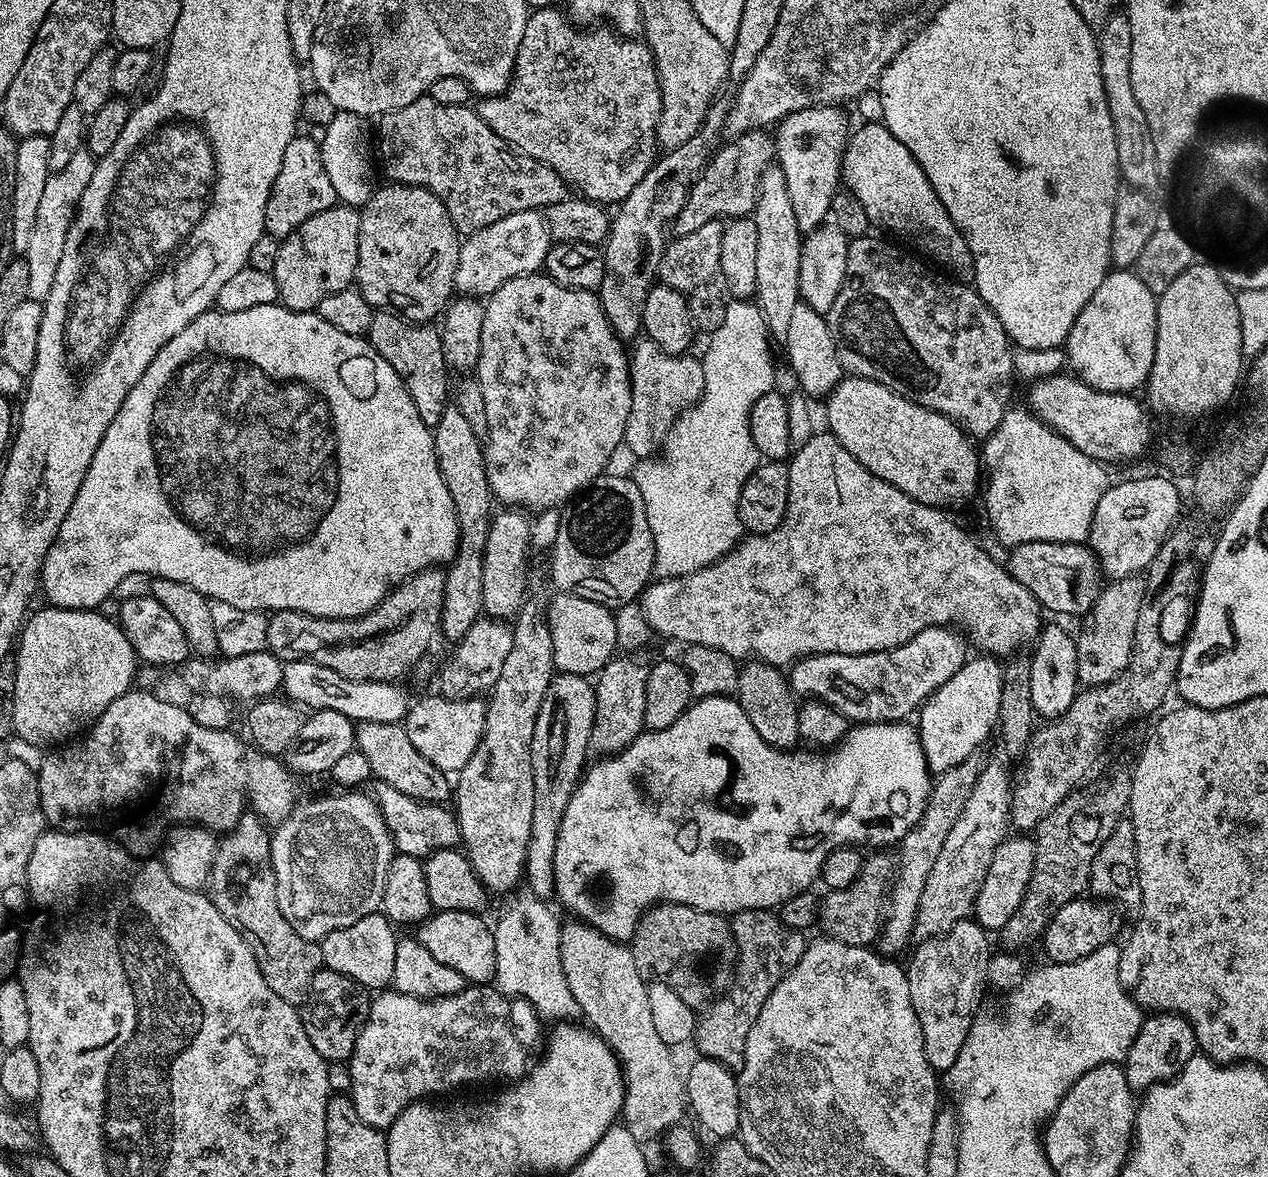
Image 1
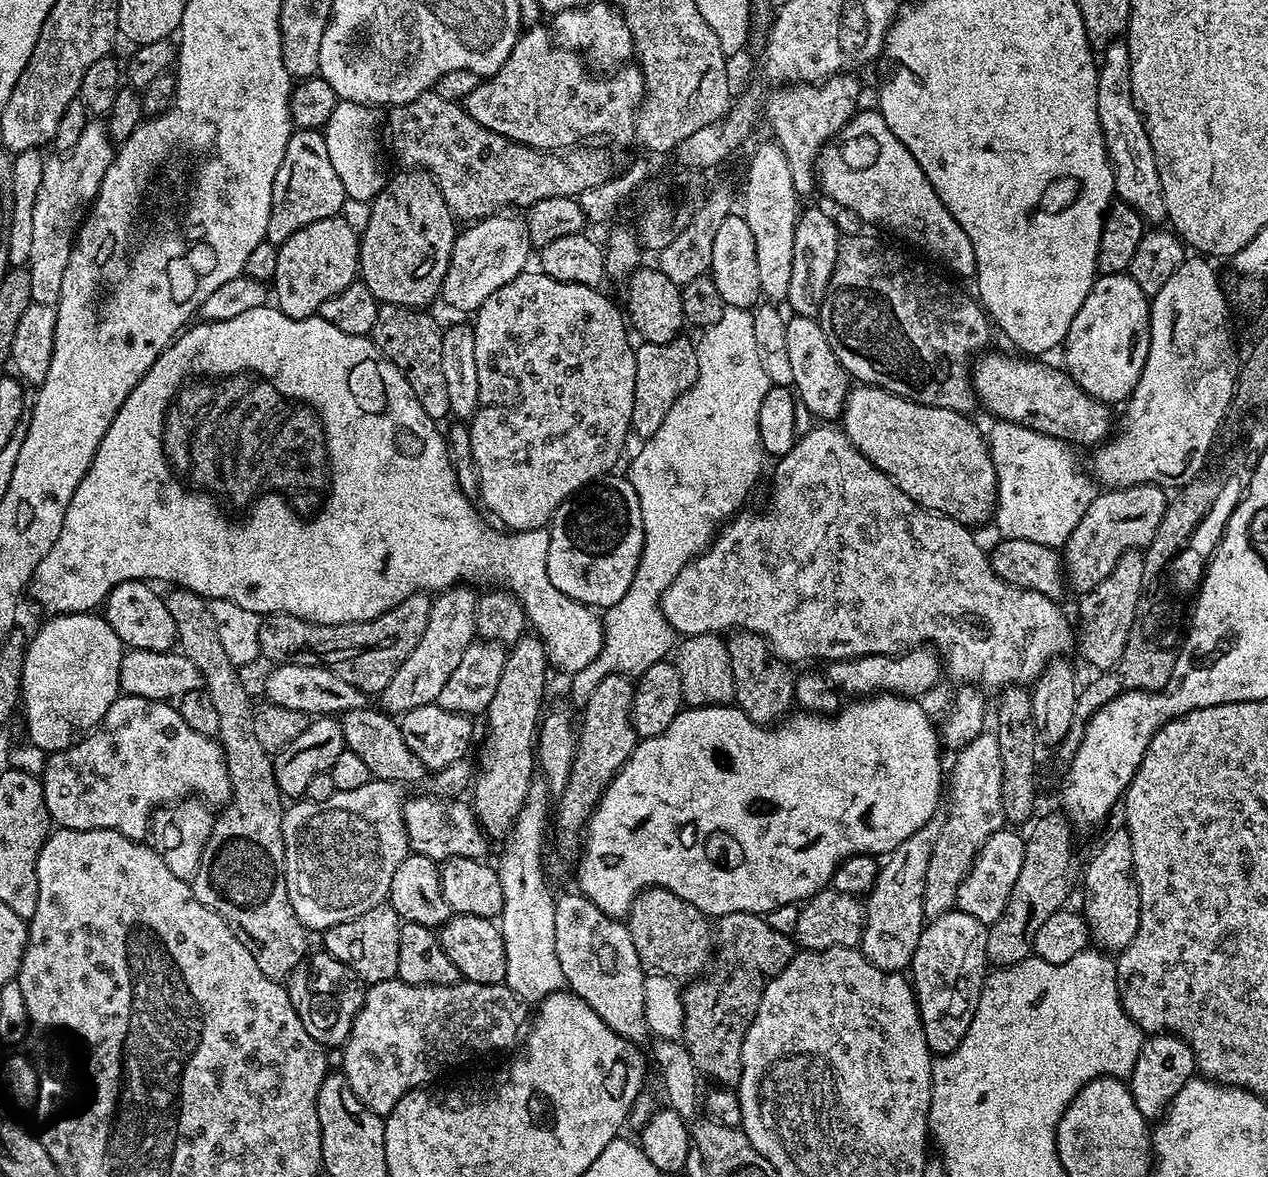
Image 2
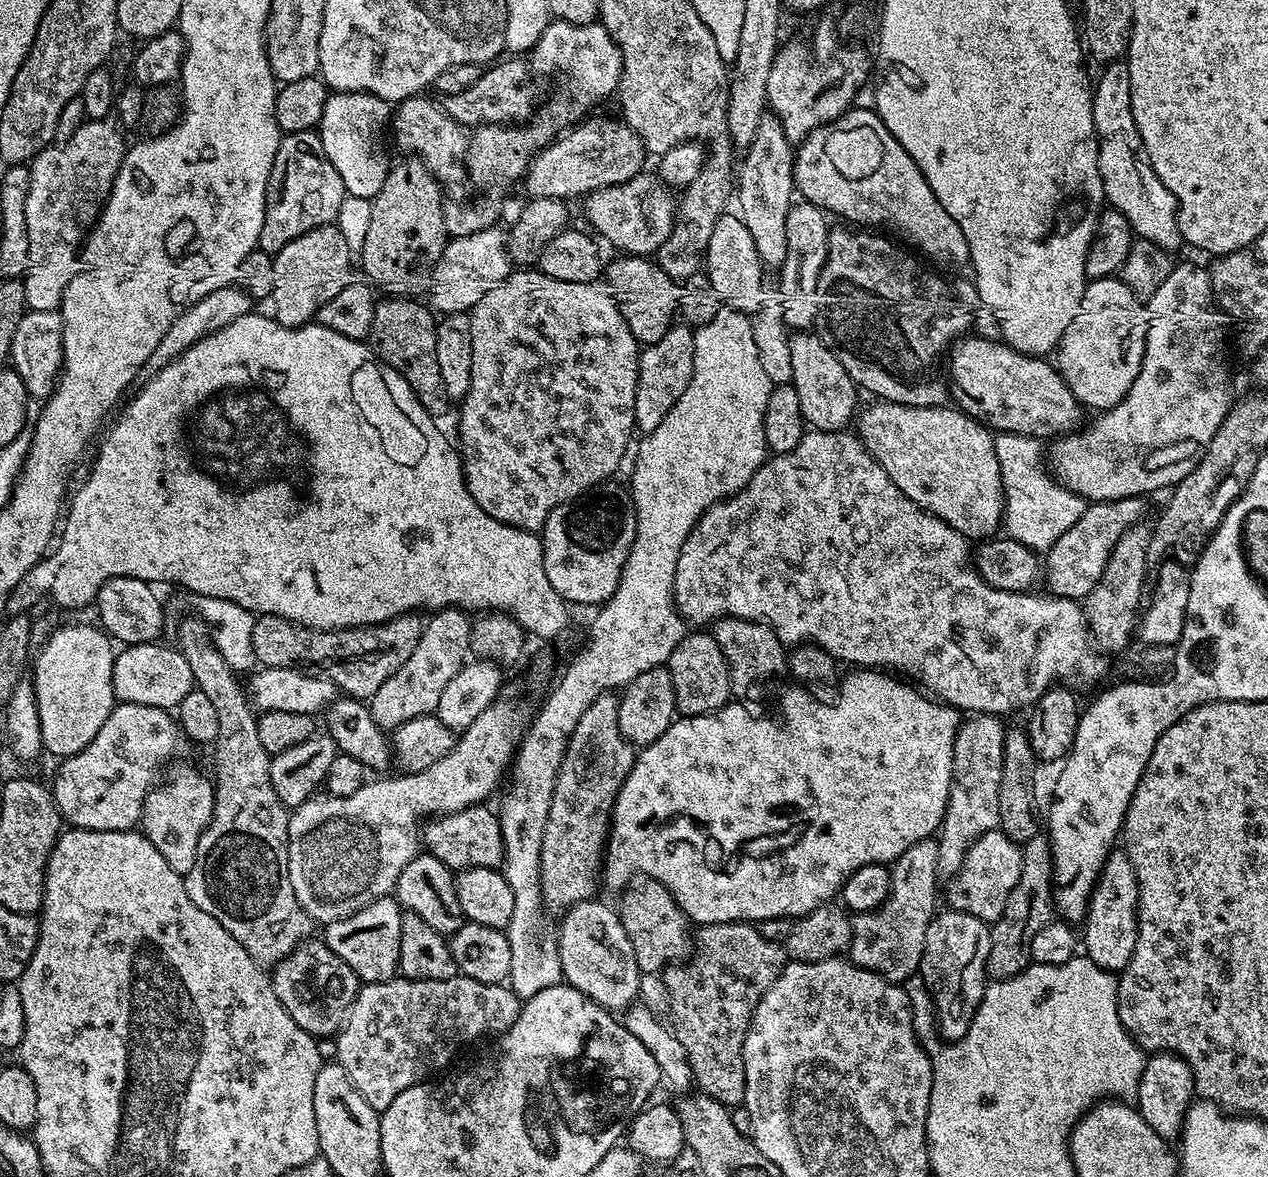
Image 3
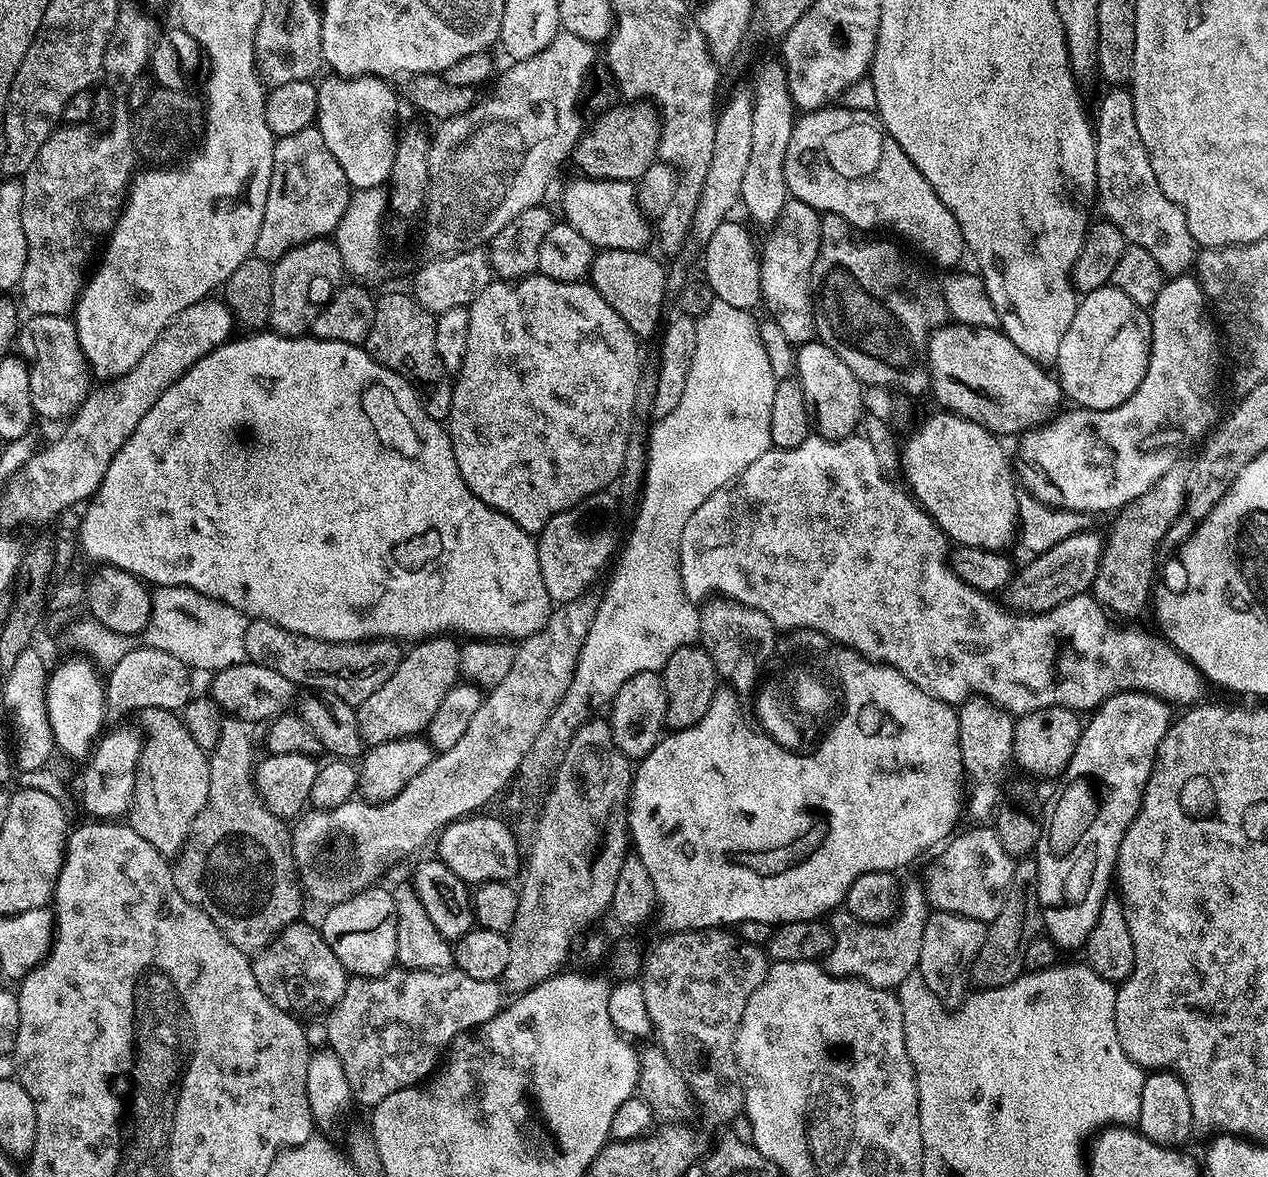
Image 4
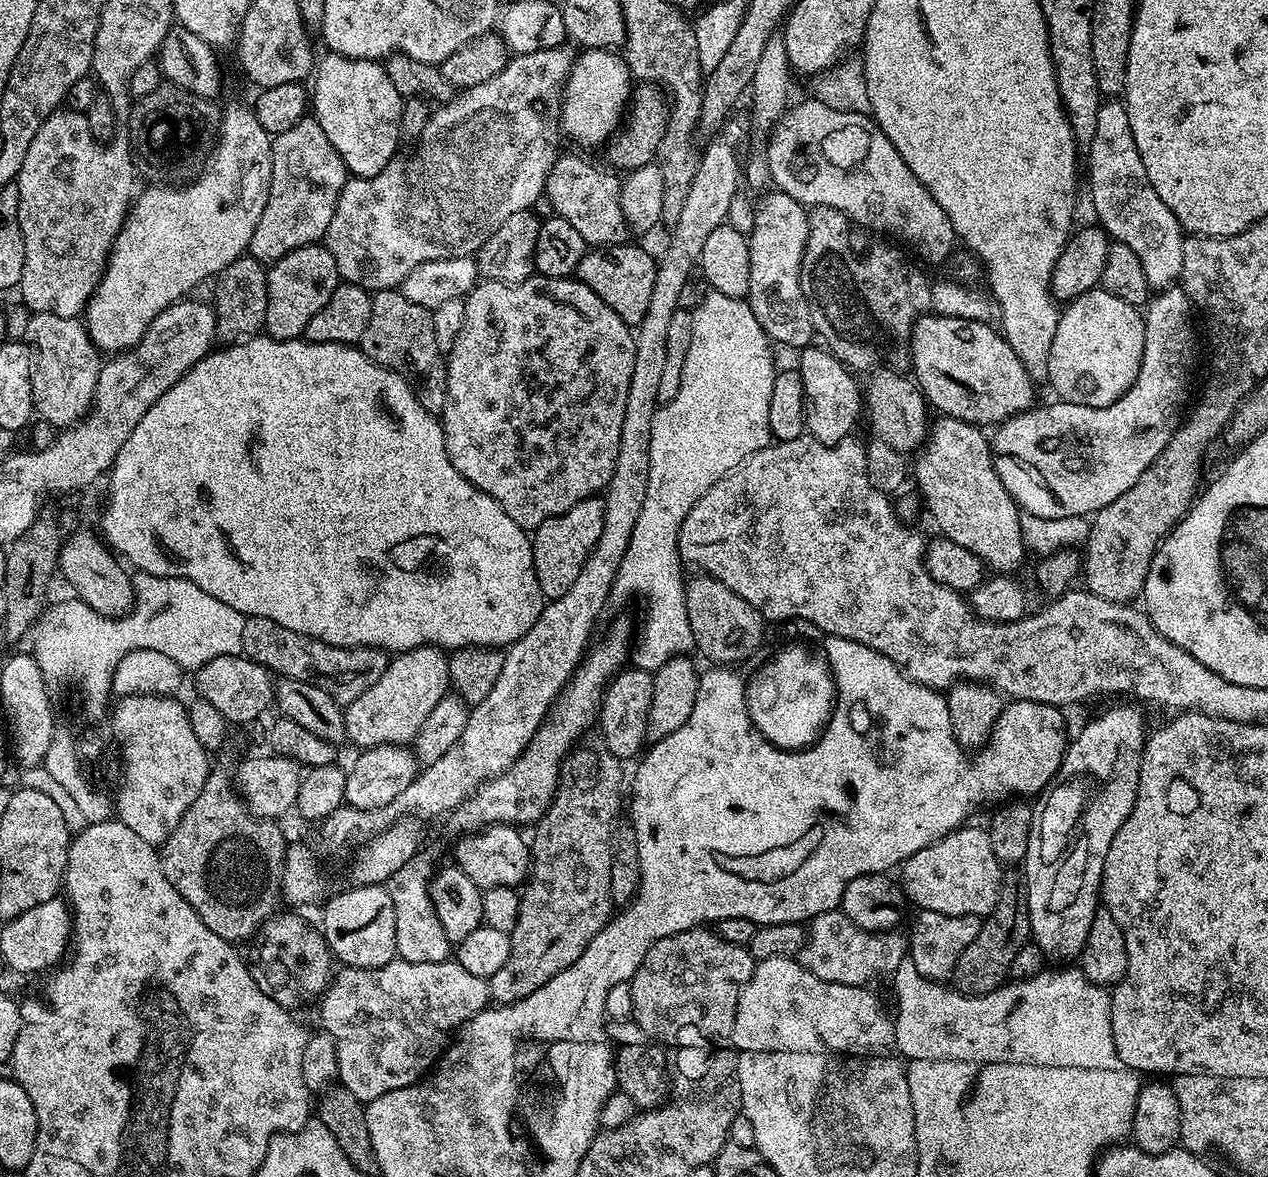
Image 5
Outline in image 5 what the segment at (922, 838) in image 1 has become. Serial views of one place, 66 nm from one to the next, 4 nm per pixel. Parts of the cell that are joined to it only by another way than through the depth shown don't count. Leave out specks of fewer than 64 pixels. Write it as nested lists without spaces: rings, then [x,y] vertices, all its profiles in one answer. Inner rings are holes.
[[[833,910],[818,914],[807,921],[804,944],[801,945],[798,959],[802,967],[810,970],[826,982],[838,982],[842,986],[871,985],[875,976],[891,977],[898,970],[898,962],[909,955],[905,933],[900,930],[890,932],[867,932],[862,930],[843,910]]]

